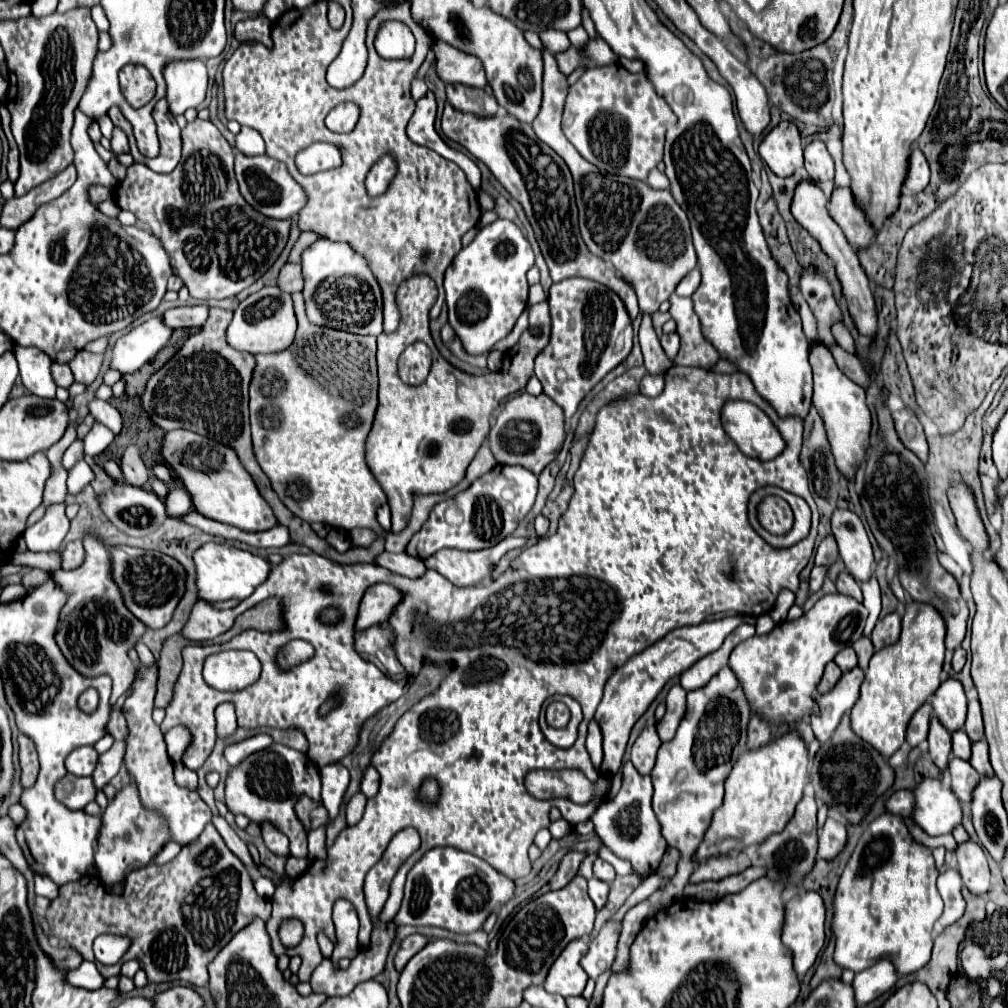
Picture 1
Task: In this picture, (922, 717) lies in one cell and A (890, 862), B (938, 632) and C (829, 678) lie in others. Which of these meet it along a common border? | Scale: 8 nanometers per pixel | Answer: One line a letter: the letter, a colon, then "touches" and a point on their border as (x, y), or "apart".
A: apart
B: touches (911, 719)
C: apart

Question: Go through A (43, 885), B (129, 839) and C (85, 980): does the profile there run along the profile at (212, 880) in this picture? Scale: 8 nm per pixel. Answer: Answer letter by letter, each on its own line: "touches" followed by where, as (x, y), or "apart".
A: touches (58, 894)
B: touches (136, 868)
C: touches (96, 967)

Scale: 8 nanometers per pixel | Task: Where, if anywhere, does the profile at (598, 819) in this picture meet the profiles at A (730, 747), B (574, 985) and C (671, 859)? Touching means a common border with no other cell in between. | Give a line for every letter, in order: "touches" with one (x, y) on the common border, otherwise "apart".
A: touches (655, 813)
B: apart
C: touches (661, 858)

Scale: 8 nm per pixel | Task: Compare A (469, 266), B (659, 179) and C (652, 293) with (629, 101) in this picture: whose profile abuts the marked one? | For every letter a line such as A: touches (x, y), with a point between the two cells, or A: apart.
A: apart
B: touches (649, 173)
C: touches (612, 173)

